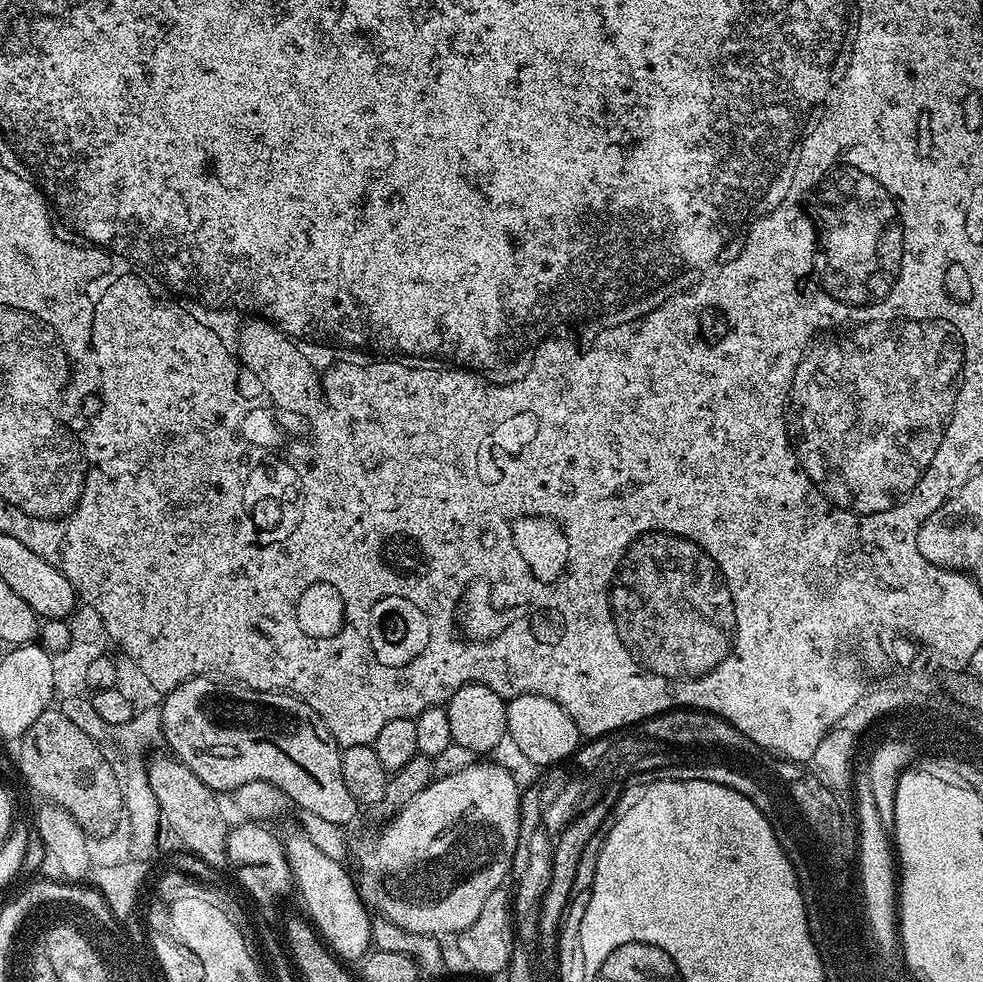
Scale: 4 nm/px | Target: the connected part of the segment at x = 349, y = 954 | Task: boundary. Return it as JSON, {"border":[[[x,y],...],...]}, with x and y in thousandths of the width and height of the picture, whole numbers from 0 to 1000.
{"border":[[[301,845],[297,852],[289,855],[289,871],[297,884],[300,903],[303,908],[305,904],[305,912],[313,924],[312,936],[347,979],[365,979],[376,965],[379,934],[366,914],[361,895],[349,884],[351,881],[347,877],[332,874],[332,870],[328,870],[308,846]]]}

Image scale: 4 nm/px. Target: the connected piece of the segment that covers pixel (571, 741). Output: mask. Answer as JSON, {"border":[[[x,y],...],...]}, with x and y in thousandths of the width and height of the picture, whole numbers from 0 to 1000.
{"border":[[[531,707],[522,709],[516,714],[515,739],[516,753],[541,778],[552,780],[569,779],[582,770],[591,761],[592,751],[584,733],[568,715],[547,707]]]}

